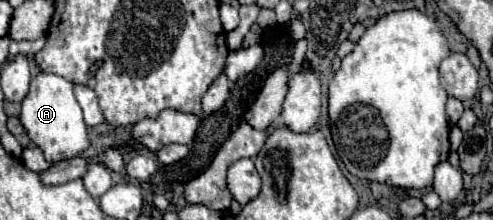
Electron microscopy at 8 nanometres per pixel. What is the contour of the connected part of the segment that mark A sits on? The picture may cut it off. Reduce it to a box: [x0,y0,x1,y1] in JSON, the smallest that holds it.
[21,72,89,162]

